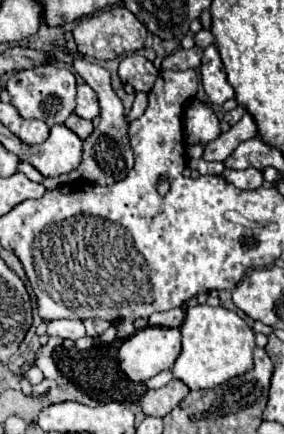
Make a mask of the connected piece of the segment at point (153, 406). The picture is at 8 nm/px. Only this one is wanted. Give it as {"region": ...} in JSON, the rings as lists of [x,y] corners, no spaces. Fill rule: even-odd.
{"region":[[[174,378],[172,382],[168,382],[166,386],[162,386],[158,390],[148,390],[144,394],[144,398],[140,400],[140,404],[142,404],[142,410],[146,416],[160,416],[162,418],[174,406],[178,406],[188,392],[190,392],[190,388],[184,382]]]}

